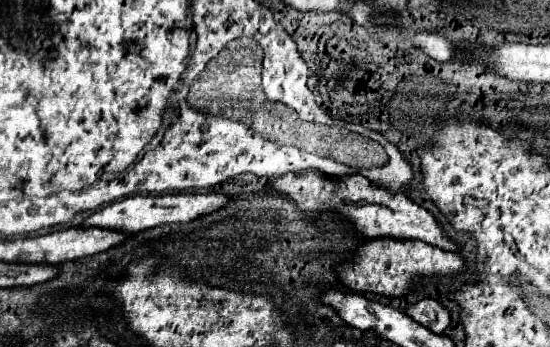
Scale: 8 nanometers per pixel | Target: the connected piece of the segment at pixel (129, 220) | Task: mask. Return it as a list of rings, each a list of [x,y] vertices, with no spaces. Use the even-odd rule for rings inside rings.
[[[174,193],[174,195],[136,195],[136,197],[126,197],[122,201],[116,201],[96,213],[92,213],[86,221],[84,227],[88,225],[96,225],[96,227],[108,227],[108,229],[118,229],[118,231],[126,231],[126,233],[138,233],[156,225],[164,225],[164,223],[188,223],[194,221],[198,217],[210,215],[214,211],[220,211],[226,203],[230,201],[228,195],[222,193]]]

